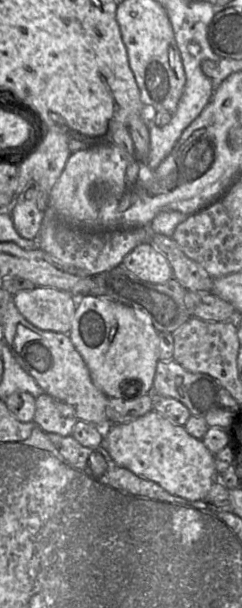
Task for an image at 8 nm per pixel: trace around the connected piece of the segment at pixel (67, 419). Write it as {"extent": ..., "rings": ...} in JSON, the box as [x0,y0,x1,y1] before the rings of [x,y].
{"extent":[34,393,78,436],"rings":[[[46,393],[35,401],[34,422],[46,433],[70,436],[78,422],[72,406]]]}

